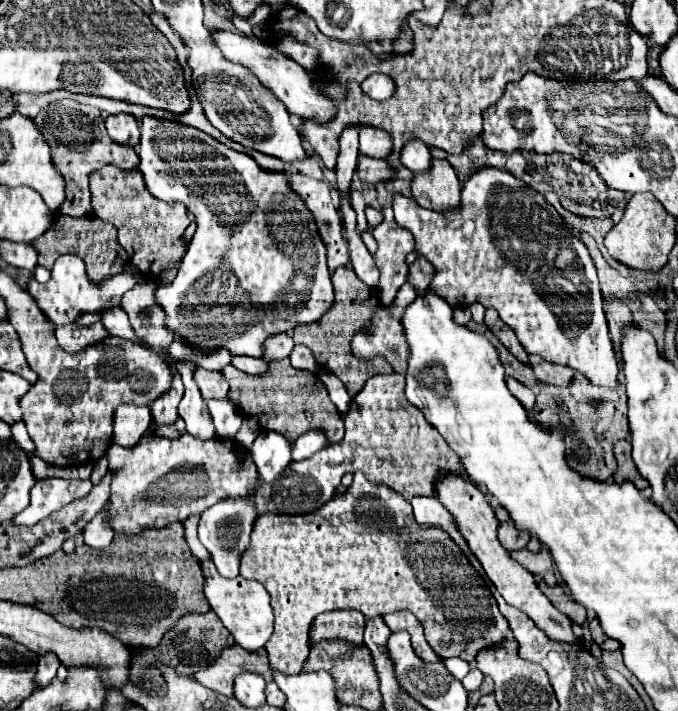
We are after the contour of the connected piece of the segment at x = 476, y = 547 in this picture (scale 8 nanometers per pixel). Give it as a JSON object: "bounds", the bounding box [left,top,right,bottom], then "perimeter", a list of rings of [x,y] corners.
{"bounds":[435,476,577,642],"perimeter":[[[459,476],[439,478],[439,482],[435,484],[435,496],[455,516],[455,520],[459,522],[459,530],[461,530],[463,538],[467,540],[469,548],[473,550],[473,554],[483,564],[489,580],[495,584],[495,588],[507,600],[507,604],[523,610],[533,620],[543,620],[543,632],[549,638],[565,640],[565,642],[577,642],[577,638],[571,632],[571,620],[563,612],[555,610],[555,606],[549,602],[549,598],[543,592],[537,592],[539,588],[533,580],[533,574],[529,570],[525,570],[519,562],[515,562],[509,556],[507,550],[503,550],[501,542],[497,540],[499,520],[495,516],[495,510],[489,504],[489,500],[475,486],[471,486],[471,482],[467,482],[465,478],[459,478]]]}

